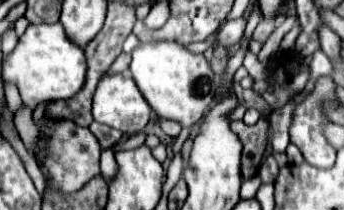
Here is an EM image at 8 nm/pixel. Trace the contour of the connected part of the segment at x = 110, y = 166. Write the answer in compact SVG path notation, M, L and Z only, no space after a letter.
M115 145L105 149L105 151L101 151L101 175L105 177L105 181L111 181L111 177L117 173L117 165L115 165L113 153L115 153Z

